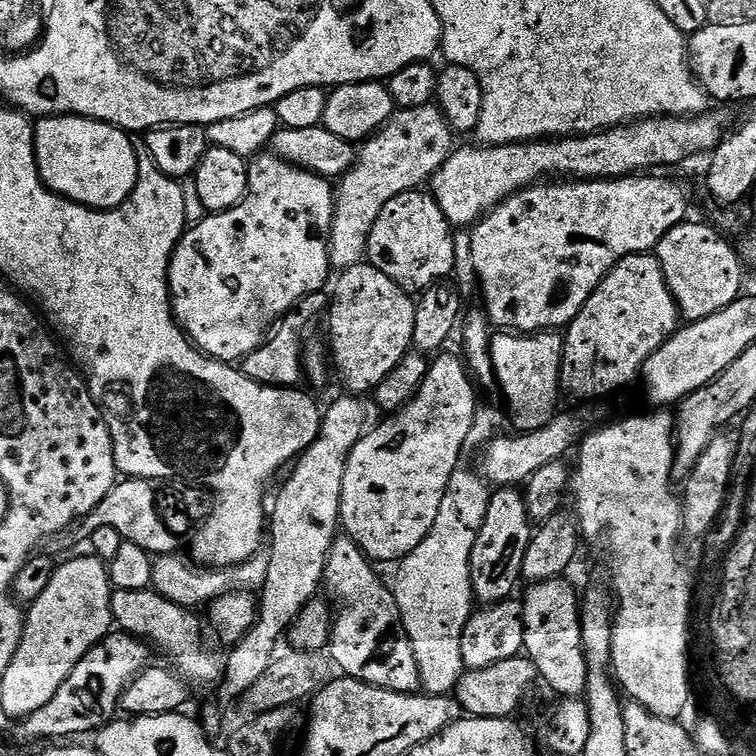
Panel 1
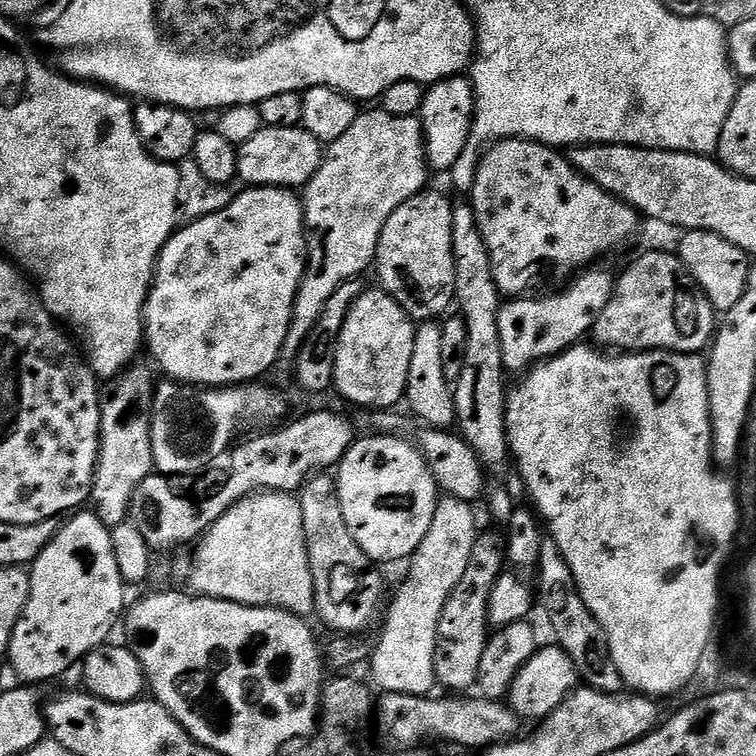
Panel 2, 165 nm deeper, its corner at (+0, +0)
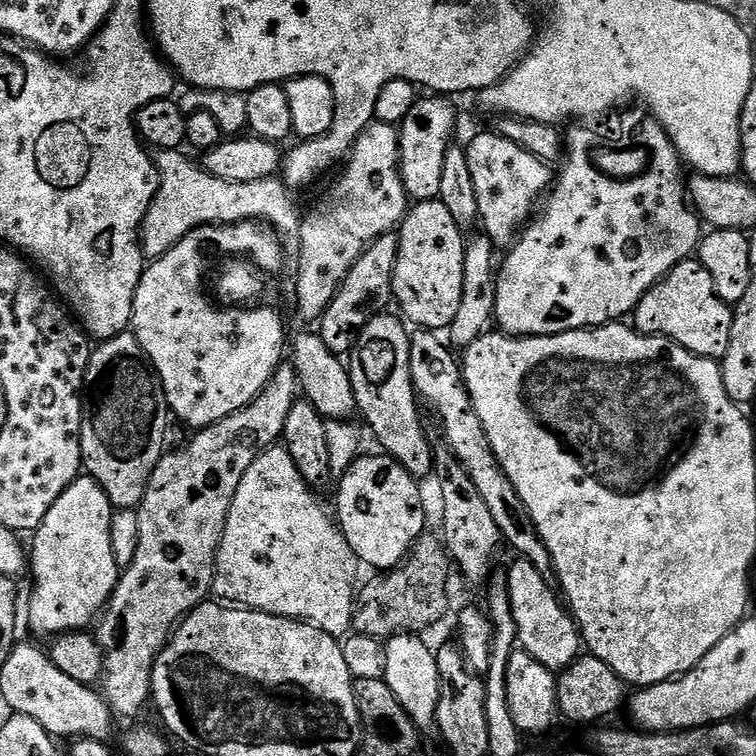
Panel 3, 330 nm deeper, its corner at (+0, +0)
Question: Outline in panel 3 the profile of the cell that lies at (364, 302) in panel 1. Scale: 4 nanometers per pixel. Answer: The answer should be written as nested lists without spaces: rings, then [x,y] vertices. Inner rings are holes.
[[[388,315],[373,318],[360,331],[358,342],[350,353],[347,365],[354,398],[359,415],[364,415],[377,442],[384,447],[381,449],[393,456],[410,475],[431,477],[434,472],[434,448],[428,445],[428,436],[420,425],[421,405],[410,378],[410,332],[399,315]]]

